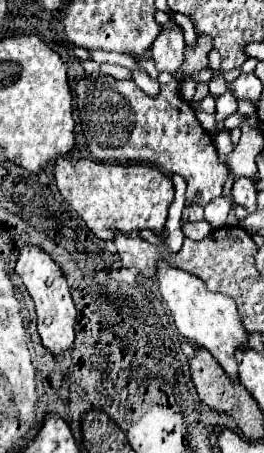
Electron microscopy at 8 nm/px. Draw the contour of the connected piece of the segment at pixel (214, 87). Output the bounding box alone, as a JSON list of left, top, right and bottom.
[208,72,228,95]

